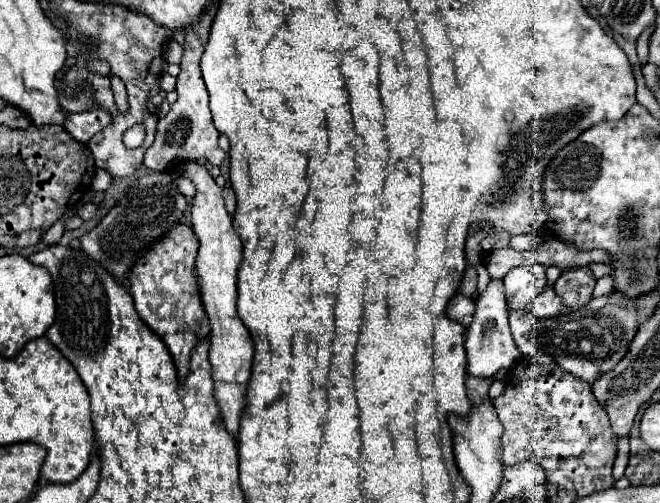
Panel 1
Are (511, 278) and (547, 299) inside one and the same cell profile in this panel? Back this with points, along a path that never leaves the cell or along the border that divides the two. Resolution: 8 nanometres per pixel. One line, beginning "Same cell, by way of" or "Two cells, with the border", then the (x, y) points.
Two cells, with the border (527, 310), (527, 306), (530, 305), (530, 302), (533, 301), (533, 299), (537, 297), (537, 295), (541, 293), (541, 291), (548, 285)

